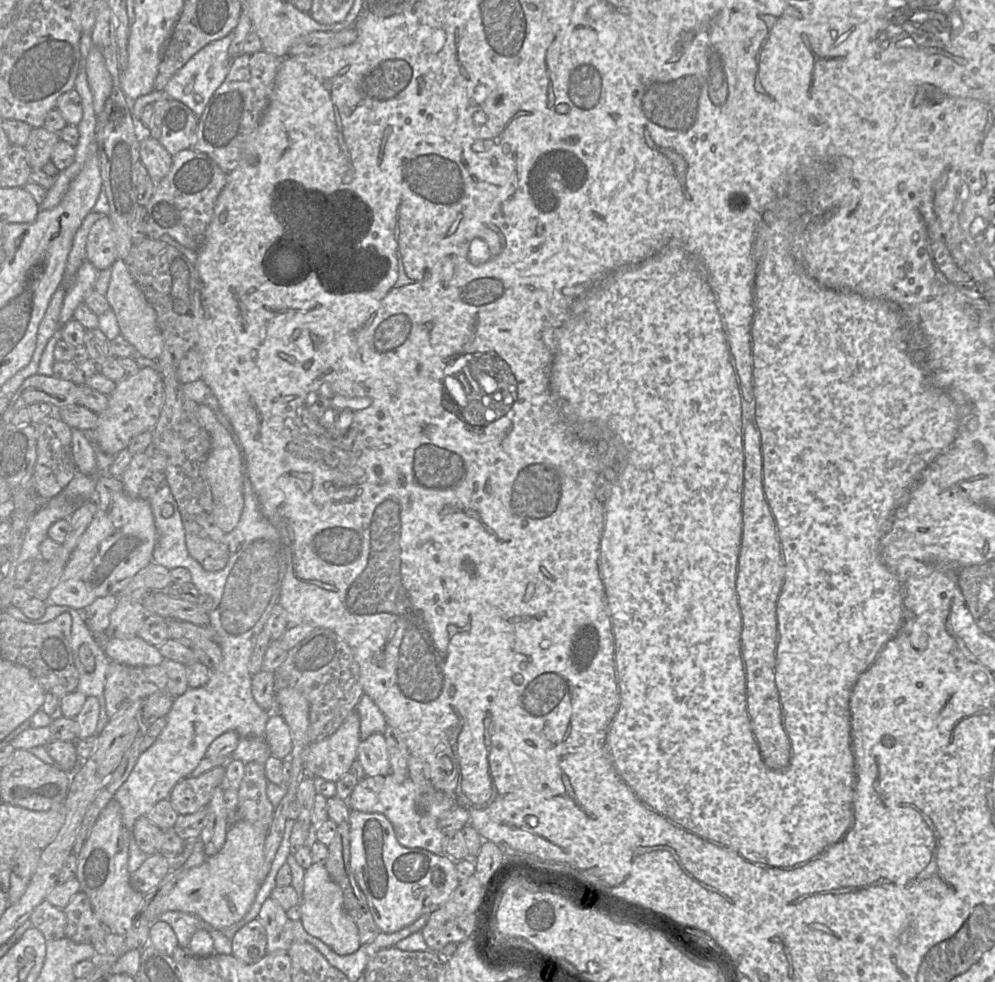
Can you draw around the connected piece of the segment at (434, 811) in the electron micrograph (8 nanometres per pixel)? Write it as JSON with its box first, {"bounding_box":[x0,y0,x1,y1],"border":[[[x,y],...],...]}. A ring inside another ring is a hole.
{"bounding_box":[344,773,454,856],"border":[[[392,773],[368,776],[357,783],[344,801],[352,812],[383,814],[391,822],[397,841],[402,846],[448,856],[443,851],[443,833],[439,822],[454,807],[454,799],[432,785],[418,785],[410,780],[397,781]]]}

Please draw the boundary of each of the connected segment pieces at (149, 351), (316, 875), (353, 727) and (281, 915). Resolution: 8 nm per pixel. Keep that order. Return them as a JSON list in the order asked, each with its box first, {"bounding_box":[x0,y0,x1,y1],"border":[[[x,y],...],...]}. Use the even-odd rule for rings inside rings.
[{"bounding_box":[105,259,163,360],"border":[[[117,259],[110,268],[111,278],[105,296],[115,313],[122,335],[144,357],[157,360],[163,350],[163,337],[157,322],[157,314],[143,291],[131,276],[124,260]]]},{"bounding_box":[299,864,360,955],"border":[[[312,864],[305,869],[299,908],[301,912],[299,920],[304,930],[310,936],[319,939],[335,953],[349,955],[360,948],[358,928],[343,909],[343,891],[339,884],[327,873],[324,865]]]},{"bounding_box":[301,710,362,783],"border":[[[353,710],[334,734],[302,750],[301,760],[308,777],[336,783],[356,761],[362,741],[358,712]]]},{"bounding_box":[257,898,294,954],"border":[[[268,898],[257,916],[267,936],[267,953],[286,954],[294,941],[292,921],[286,911],[274,899]]]}]

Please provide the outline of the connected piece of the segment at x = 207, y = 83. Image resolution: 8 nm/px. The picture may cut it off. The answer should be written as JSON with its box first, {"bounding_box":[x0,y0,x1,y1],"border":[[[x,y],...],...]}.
{"bounding_box":[163,32,233,104],"border":[[[231,32],[199,50],[169,80],[163,90],[167,96],[181,99],[195,93],[201,97],[199,103],[206,104],[228,74],[228,50],[233,38]]]}

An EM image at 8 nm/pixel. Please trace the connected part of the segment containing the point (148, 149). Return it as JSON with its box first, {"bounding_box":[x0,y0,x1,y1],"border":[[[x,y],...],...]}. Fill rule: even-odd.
{"bounding_box":[140,135,172,183],"border":[[[150,135],[141,141],[140,159],[153,183],[158,183],[169,172],[172,164],[172,155]]]}

